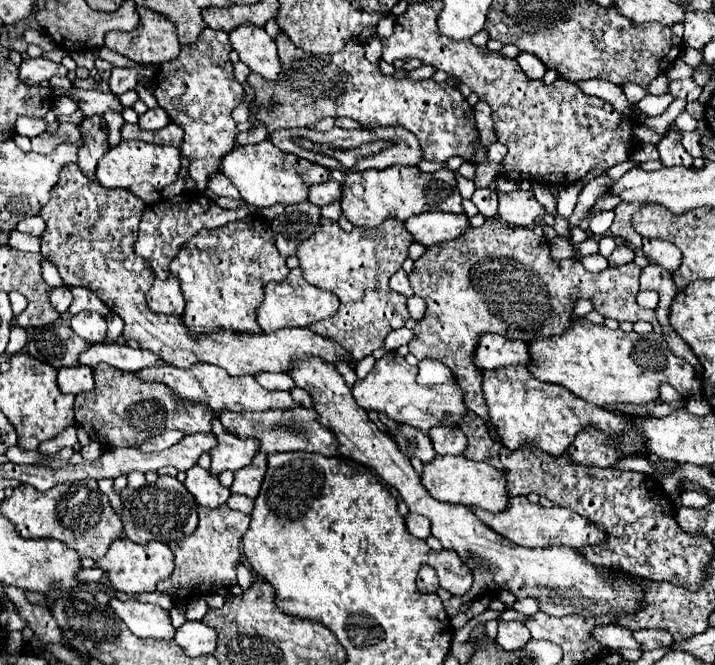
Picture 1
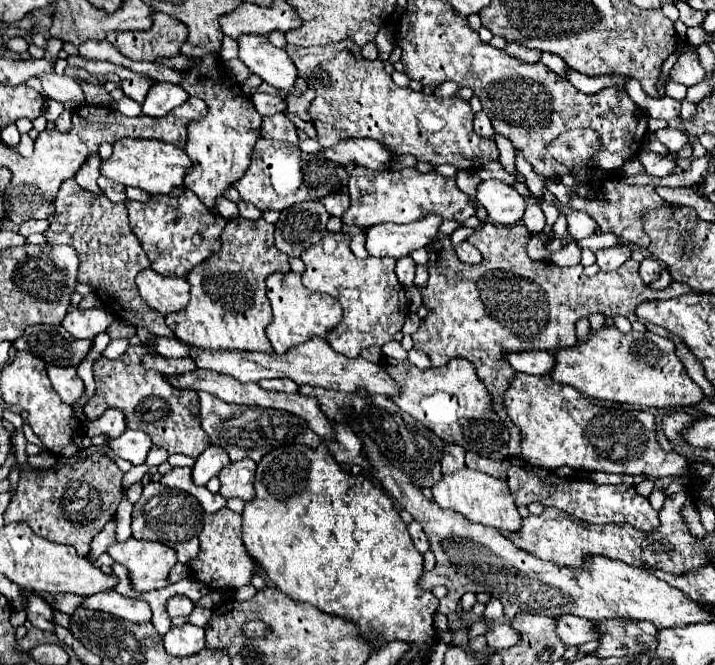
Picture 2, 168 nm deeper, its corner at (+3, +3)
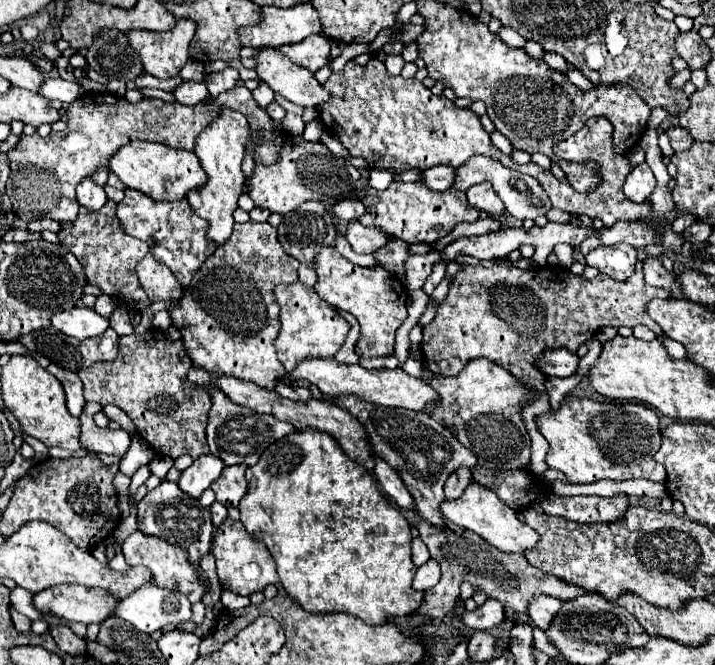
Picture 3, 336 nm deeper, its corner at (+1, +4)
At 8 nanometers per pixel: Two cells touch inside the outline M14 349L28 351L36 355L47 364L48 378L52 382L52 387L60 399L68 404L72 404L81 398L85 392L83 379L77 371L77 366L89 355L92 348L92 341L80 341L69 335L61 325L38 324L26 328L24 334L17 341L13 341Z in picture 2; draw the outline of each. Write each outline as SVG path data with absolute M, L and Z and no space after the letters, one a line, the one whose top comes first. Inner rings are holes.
M38 324L26 328L24 334L17 341L13 341L14 349L28 351L36 355L47 365L58 365L61 367L79 366L89 355L92 348L92 341L80 341L69 335L61 325Z
M47 365L47 373L54 391L58 393L62 401L72 404L83 396L85 387L77 366Z

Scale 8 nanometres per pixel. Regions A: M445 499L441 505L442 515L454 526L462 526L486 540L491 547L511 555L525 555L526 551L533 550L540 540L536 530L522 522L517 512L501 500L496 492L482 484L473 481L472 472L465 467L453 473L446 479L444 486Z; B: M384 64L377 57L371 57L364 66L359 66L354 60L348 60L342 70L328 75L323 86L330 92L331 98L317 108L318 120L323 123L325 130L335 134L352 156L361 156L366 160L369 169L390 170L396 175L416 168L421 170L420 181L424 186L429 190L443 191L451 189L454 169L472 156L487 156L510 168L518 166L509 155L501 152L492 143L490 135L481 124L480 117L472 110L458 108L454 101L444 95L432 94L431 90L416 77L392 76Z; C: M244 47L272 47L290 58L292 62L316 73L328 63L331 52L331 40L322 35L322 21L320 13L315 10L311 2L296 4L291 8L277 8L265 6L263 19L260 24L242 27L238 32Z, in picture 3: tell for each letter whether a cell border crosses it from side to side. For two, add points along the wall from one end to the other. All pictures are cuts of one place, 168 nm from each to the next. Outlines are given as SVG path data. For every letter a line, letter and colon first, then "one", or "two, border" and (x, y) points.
A: two, border (473, 481), (460, 497), (445, 499)
B: two, border (453, 169), (449, 165), (439, 164), (425, 167), (421, 170)
C: two, border (321, 35), (309, 35), (302, 41), (282, 44), (277, 47)

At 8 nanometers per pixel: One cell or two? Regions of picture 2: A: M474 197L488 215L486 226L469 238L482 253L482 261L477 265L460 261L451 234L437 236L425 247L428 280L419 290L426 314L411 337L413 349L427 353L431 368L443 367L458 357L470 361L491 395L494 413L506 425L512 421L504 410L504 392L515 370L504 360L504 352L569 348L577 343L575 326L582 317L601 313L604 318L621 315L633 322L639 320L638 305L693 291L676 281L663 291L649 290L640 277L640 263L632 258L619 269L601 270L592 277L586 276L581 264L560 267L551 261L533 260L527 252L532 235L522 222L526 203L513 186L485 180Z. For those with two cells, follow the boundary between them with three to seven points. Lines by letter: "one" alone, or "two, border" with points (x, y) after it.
A: two, border (487, 220), (505, 225), (521, 222)

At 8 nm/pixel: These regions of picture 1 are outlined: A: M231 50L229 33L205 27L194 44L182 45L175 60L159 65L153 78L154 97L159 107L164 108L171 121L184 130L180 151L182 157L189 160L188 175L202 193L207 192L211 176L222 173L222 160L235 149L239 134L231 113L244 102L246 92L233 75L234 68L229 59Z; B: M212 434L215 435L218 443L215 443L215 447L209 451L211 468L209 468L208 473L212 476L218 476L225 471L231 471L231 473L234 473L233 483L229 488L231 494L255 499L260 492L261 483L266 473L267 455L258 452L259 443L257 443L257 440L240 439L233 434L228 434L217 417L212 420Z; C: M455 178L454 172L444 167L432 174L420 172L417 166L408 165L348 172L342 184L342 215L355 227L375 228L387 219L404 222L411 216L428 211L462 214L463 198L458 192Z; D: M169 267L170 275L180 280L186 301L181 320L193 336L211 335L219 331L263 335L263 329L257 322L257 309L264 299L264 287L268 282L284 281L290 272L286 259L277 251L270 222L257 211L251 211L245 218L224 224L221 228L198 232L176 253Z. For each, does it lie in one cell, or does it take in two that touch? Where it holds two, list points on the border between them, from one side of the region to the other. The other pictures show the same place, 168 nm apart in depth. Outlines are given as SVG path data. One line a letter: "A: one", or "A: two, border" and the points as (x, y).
A: one
B: two, border (258, 452), (249, 463), (233, 472)
C: one
D: one

